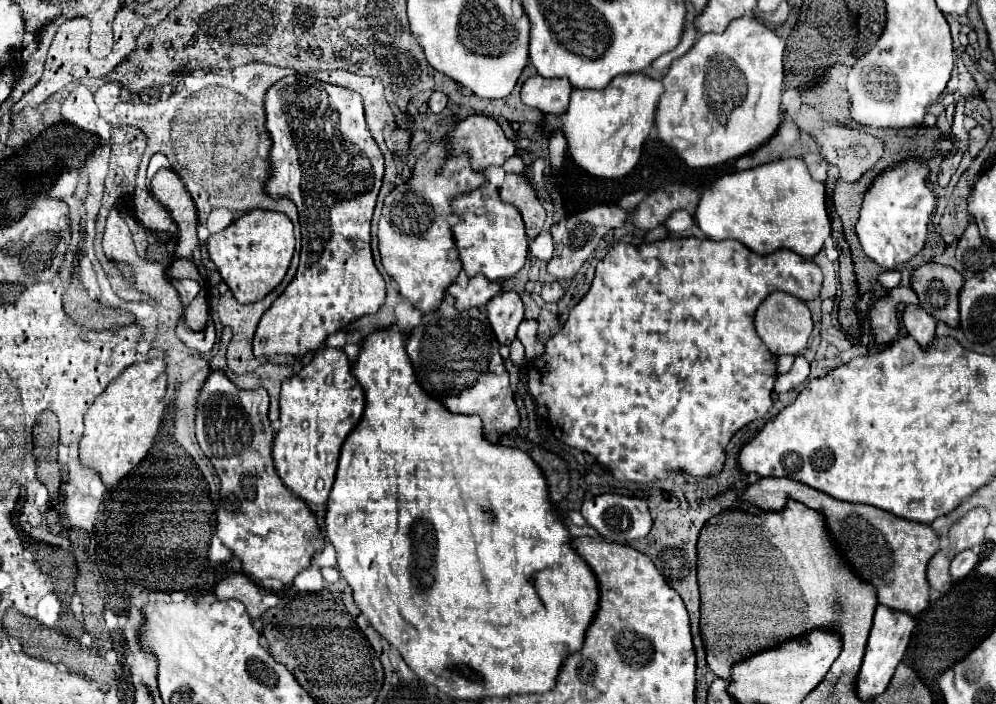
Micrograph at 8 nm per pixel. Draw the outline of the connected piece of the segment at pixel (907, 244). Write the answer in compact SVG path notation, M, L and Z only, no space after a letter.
M911 158L911 162L903 162L903 166L883 170L871 184L871 190L867 190L867 198L863 198L857 236L865 254L887 270L911 260L925 246L927 224L935 212L935 194L929 190L927 178L929 164Z

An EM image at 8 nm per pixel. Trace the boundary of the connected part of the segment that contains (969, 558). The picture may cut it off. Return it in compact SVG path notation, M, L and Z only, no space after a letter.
M963 550L963 552L959 552L959 554L953 558L953 562L951 562L951 576L953 576L955 580L965 578L965 576L977 566L977 562L979 562L979 556L977 556L973 550Z

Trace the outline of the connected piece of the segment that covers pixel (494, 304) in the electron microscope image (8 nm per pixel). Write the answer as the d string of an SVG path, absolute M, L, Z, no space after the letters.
M499 292L487 304L489 324L499 340L499 344L509 346L515 340L517 326L523 320L523 302L517 292Z

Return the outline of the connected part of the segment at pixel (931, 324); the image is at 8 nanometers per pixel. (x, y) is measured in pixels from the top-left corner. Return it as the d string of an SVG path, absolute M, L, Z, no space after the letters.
M907 306L903 312L903 326L917 340L921 350L929 350L931 342L935 340L937 326L937 320L933 316L929 316L921 306Z

